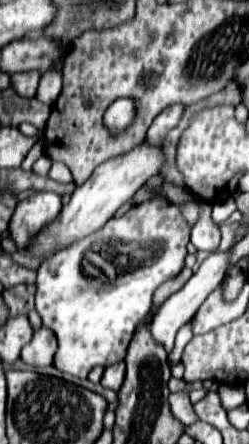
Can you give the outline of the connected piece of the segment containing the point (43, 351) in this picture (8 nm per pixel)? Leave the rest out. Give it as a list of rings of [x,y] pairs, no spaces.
[[[44,324],[34,332],[32,340],[22,348],[22,360],[32,366],[48,366],[52,364],[52,356],[56,352],[56,336]]]

